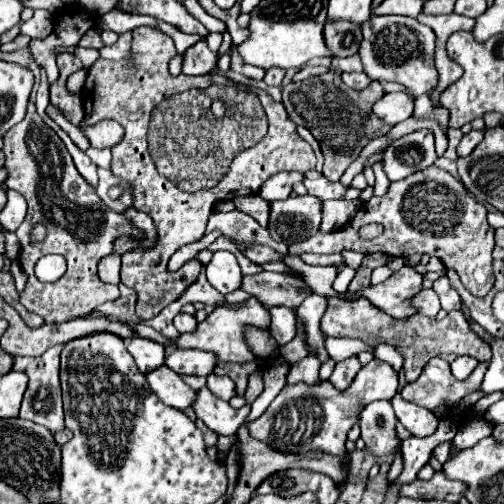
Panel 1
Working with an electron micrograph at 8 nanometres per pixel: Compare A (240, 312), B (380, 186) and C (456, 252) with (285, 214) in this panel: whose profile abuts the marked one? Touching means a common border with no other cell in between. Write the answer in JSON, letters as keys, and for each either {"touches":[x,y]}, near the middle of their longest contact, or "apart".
{"A":"apart","B":"apart","C":{"touches":[304,240]}}

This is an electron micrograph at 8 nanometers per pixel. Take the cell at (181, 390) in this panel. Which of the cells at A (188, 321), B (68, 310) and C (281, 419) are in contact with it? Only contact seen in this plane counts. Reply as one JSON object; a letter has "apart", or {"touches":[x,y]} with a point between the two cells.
{"A":"apart","B":"apart","C":"apart"}

